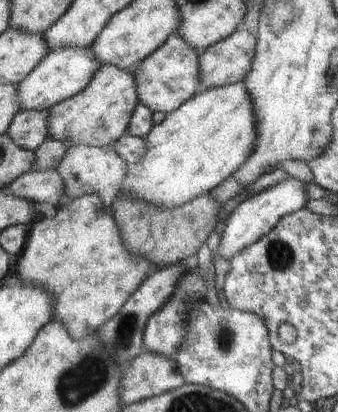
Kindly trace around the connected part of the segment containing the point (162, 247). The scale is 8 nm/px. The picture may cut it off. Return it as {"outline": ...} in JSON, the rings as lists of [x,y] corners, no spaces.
{"outline":[[[121,194],[114,204],[115,220],[122,226],[123,240],[127,248],[137,251],[142,248],[143,256],[151,259],[154,270],[174,264],[192,261],[203,244],[209,243],[218,222],[218,203],[207,194],[185,207],[163,210],[155,204],[143,202],[131,194]]]}

